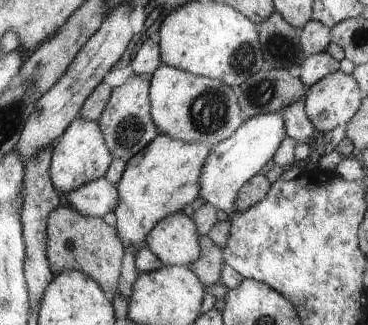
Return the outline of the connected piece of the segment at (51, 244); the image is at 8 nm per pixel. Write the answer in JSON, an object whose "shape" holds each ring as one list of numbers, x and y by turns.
{"shape":[[62,203,48,216,46,240,47,258,54,275,64,270,75,269,96,279,105,290,116,292,125,248,119,231,105,224,101,217,79,214,72,206]]}

